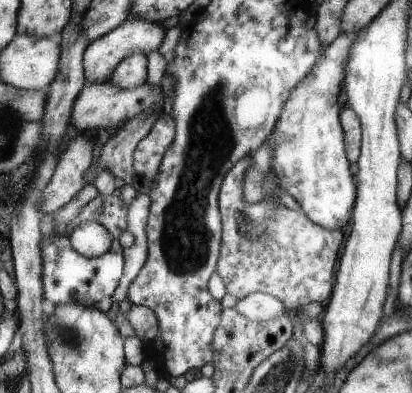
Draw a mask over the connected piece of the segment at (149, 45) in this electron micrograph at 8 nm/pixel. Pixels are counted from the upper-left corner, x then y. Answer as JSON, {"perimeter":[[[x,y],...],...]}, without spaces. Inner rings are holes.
{"perimeter":[[[133,16],[114,31],[91,42],[84,54],[84,69],[88,84],[111,82],[111,75],[113,75],[115,67],[125,57],[141,52],[149,55],[151,52],[158,51],[168,30],[162,25],[162,22],[153,23],[153,21]]]}

